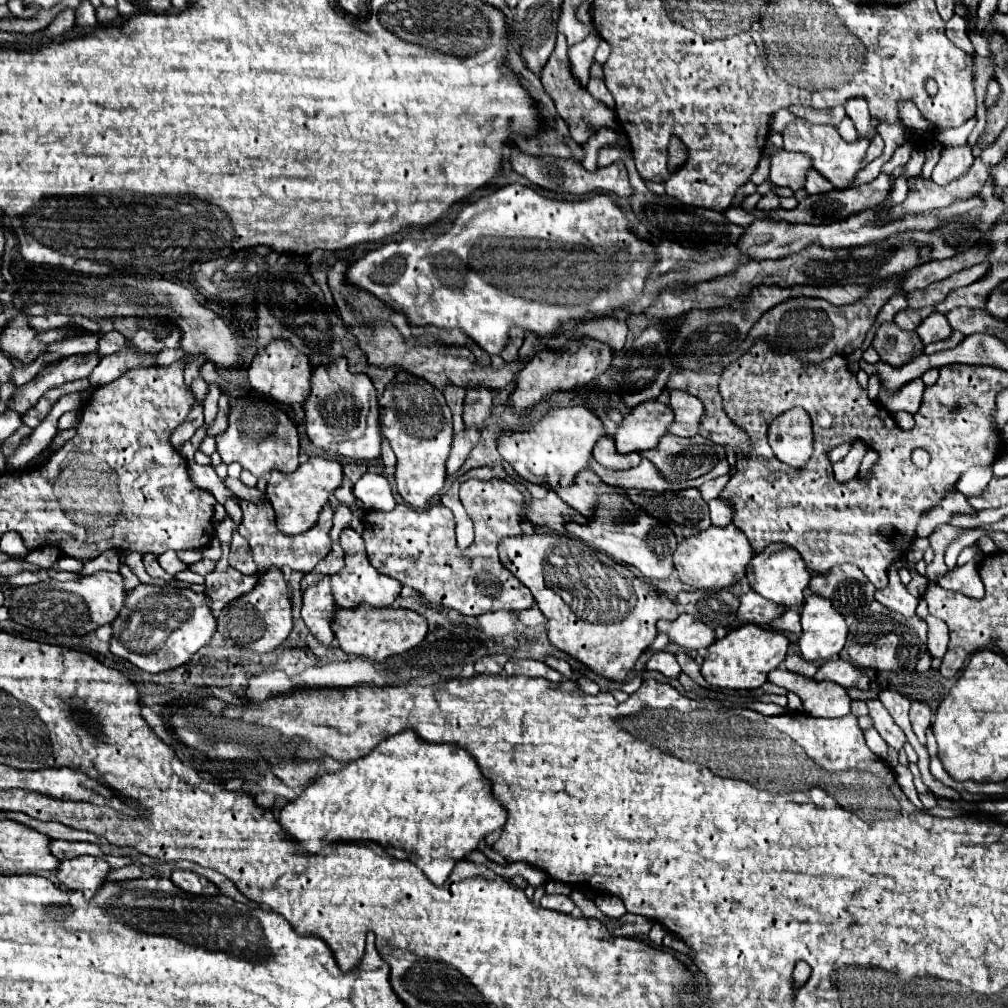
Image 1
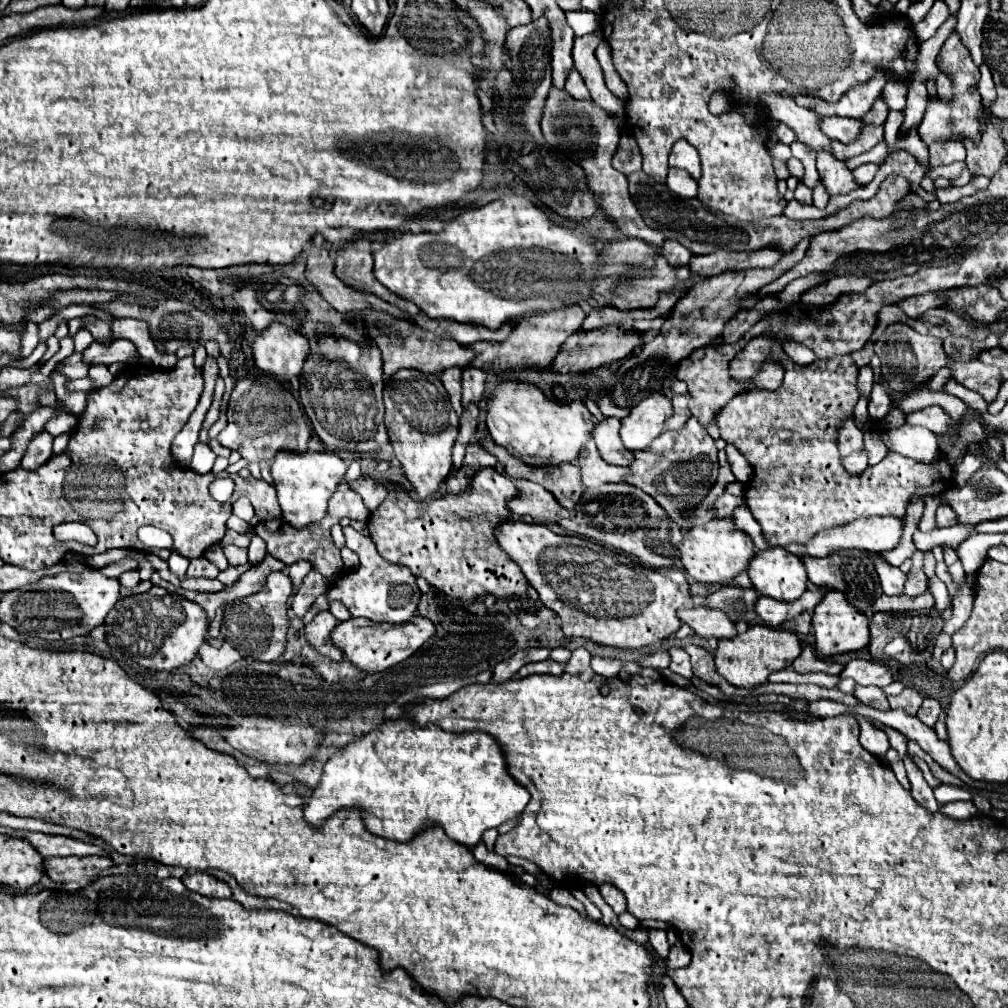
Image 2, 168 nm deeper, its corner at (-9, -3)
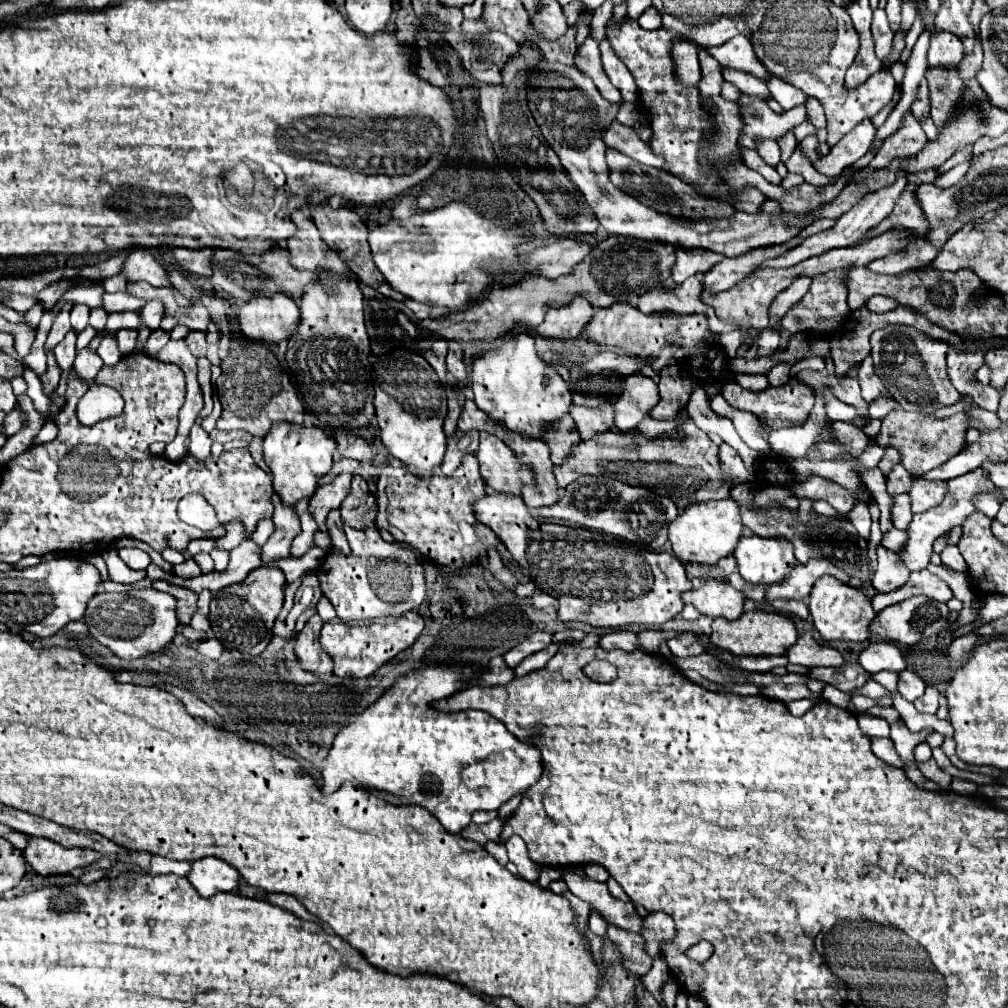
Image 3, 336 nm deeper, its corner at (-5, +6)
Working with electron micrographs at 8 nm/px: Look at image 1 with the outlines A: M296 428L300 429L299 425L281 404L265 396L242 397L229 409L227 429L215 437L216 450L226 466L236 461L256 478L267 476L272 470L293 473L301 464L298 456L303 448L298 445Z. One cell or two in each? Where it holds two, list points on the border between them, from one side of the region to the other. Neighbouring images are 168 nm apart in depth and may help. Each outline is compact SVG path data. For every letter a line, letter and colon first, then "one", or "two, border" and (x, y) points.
A: one

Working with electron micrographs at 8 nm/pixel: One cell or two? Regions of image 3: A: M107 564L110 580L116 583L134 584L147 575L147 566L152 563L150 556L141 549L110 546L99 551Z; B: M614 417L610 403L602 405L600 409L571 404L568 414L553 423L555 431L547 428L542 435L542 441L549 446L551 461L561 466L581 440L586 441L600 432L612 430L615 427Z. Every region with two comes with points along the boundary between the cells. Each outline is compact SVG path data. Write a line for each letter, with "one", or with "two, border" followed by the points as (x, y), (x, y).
A: two, border (118, 550), (118, 556), (129, 567), (145, 570)
B: two, border (569, 413), (574, 427), (582, 439)

